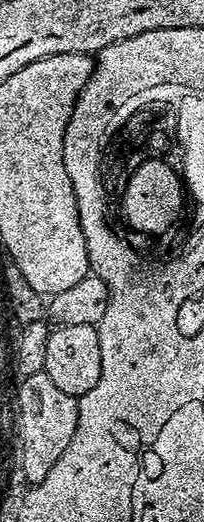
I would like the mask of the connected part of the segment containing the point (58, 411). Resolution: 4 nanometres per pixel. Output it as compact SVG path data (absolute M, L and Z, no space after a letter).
M44 371L26 376L18 384L17 392L19 443L23 447L21 474L28 484L34 485L45 481L45 473L53 469L57 457L65 453L65 445L69 445L69 440L73 438L73 429L77 429L79 400L57 389Z

